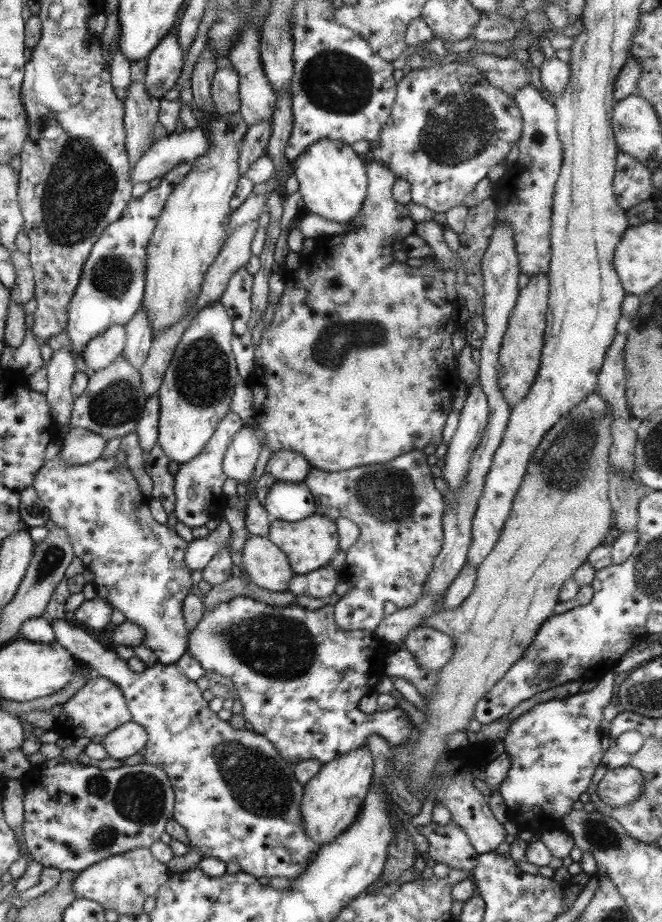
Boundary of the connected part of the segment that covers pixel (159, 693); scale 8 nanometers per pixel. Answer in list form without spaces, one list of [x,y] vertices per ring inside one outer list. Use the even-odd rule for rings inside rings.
[[[57,618],[57,620],[49,620],[48,622],[51,625],[51,629],[53,629],[55,642],[59,646],[63,646],[80,665],[91,667],[91,670],[93,670],[96,676],[107,678],[107,680],[114,682],[121,689],[130,712],[130,720],[139,724],[147,734],[147,743],[143,748],[143,761],[141,763],[153,765],[155,768],[163,770],[163,773],[167,775],[169,785],[173,789],[172,819],[185,830],[185,834],[189,838],[189,844],[191,844],[191,850],[197,850],[201,854],[201,858],[217,858],[217,860],[225,863],[235,862],[241,872],[250,874],[256,879],[261,878],[261,876],[265,876],[265,878],[279,876],[279,878],[293,880],[299,874],[302,874],[303,870],[313,860],[316,852],[319,850],[320,844],[311,841],[303,833],[303,822],[301,822],[301,815],[299,815],[299,800],[303,796],[303,787],[293,777],[293,765],[287,764],[287,762],[280,758],[271,742],[268,742],[261,734],[256,734],[253,731],[249,732],[244,728],[233,728],[228,722],[220,720],[215,713],[209,710],[207,701],[201,697],[202,687],[200,684],[185,678],[183,673],[174,664],[161,664],[159,661],[155,661],[155,664],[151,665],[151,667],[147,667],[142,672],[136,673],[129,670],[126,661],[119,658],[111,648],[103,647],[97,640],[85,632],[85,629],[82,627],[69,624],[66,618]]]

